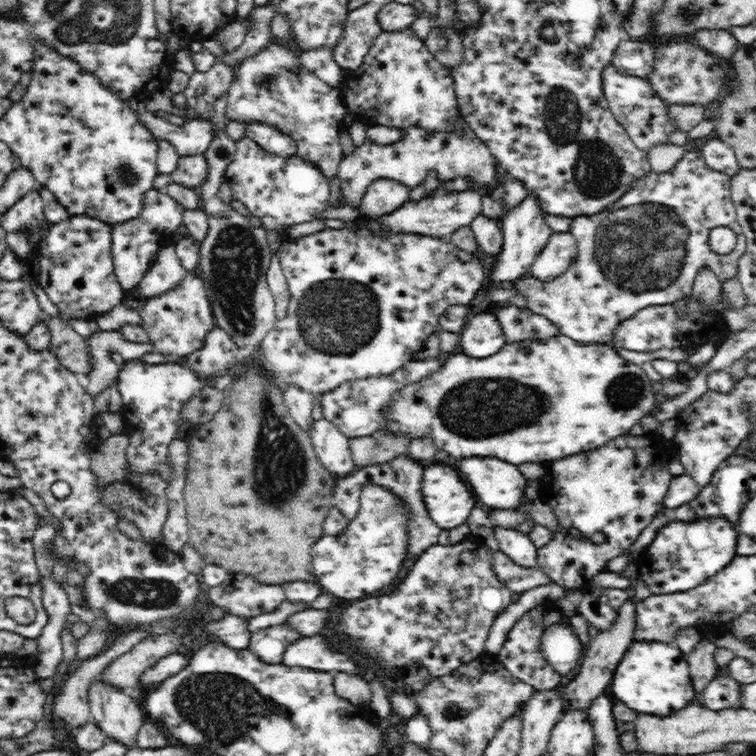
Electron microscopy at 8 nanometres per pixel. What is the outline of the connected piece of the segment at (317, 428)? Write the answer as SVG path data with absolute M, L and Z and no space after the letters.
M314 420L309 435L320 465L337 478L348 476L358 469L352 460L349 438L329 420Z

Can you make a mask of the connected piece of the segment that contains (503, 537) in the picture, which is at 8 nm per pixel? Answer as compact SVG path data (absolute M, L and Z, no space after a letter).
M494 526L494 533L499 542L499 548L516 564L524 568L537 566L537 550L529 535L518 530Z

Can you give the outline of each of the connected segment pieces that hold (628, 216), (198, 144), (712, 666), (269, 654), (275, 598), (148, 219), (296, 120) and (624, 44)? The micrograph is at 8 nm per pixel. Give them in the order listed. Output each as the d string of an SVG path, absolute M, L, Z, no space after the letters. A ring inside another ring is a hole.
M686 151L685 155L669 170L669 171L650 171L639 179L634 180L631 187L617 200L614 201L610 208L604 208L600 212L594 213L592 216L574 216L570 220L569 234L574 236L576 244L578 244L578 255L576 261L569 270L566 270L560 278L550 281L548 284L539 283L538 280L526 276L526 278L518 280L514 284L514 289L520 291L520 294L526 299L526 306L536 314L542 315L548 319L553 326L557 328L560 335L568 336L572 340L582 343L610 343L614 338L613 330L618 323L633 319L638 311L654 305L674 304L677 300L686 298L692 294L694 286L694 278L698 271L704 267L708 267L710 271L716 273L717 278L723 282L727 282L736 276L738 260L746 253L747 240L743 234L741 225L737 220L736 208L734 208L733 197L730 192L731 176L724 172L718 172L710 169L703 159L701 151ZM718 228L726 228L733 231L737 235L737 244L734 250L729 254L717 254L711 250L709 246L709 235L713 230Z
M134 97L129 99L127 104L137 114L148 132L157 139L167 140L174 146L179 156L203 154L214 138L210 119L200 120L192 116L192 120L179 127L170 124L163 116L157 117L144 103L136 101Z
M700 641L692 652L685 654L686 661L688 661L691 683L696 696L700 695L700 692L716 676L718 671L718 665L714 661L714 650L716 650L716 647L716 644L710 641L706 641L704 644Z
M284 623L253 632L247 649L266 664L278 664L282 660L287 644L302 637L303 634Z
M240 573L230 574L228 580L221 586L208 588L206 598L212 605L223 608L227 614L246 619L274 612L287 601L282 585L260 584L253 576Z
M148 189L143 194L143 205L139 216L132 220L116 224L112 227L112 255L115 275L123 290L132 290L142 280L143 274L150 268L157 253L163 246L169 245L171 238L183 225L183 206L174 200L170 195L158 191L158 189Z
M267 42L262 52L254 52L238 60L233 68L232 86L227 90L227 106L225 117L242 122L264 123L276 127L283 134L288 135L295 143L296 154L321 168L326 179L337 174L338 165L343 157L340 147L340 122L347 115L342 94L338 87L328 85L312 71L304 71L300 67L300 54L292 48L286 48L278 42Z
M628 39L622 41L614 51L611 65L618 69L620 74L646 78L653 68L653 48L650 43Z

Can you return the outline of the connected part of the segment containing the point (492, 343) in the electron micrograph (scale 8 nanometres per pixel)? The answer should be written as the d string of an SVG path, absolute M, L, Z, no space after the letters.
M493 310L474 314L459 333L459 351L474 359L500 352L507 343L497 315Z

